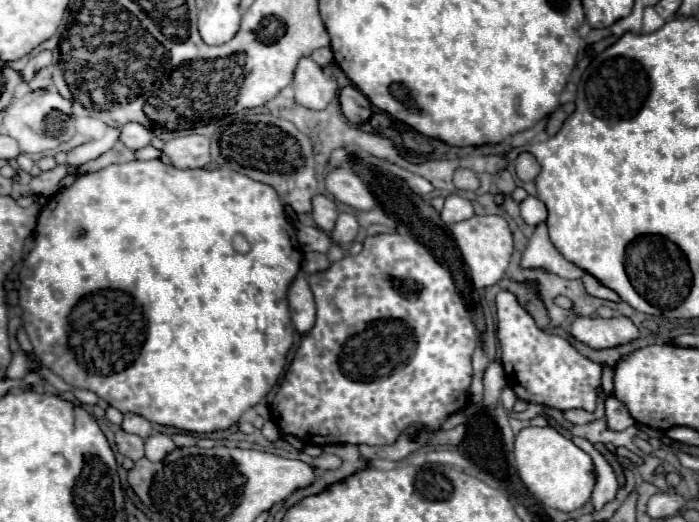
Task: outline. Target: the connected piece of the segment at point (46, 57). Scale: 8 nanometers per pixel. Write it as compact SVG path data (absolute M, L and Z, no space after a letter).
M42 51L42 53L34 55L34 57L28 61L26 69L24 69L24 81L28 81L30 77L34 77L34 73L38 73L42 67L46 67L46 65L50 65L50 63L52 63L52 53L50 53L50 51Z

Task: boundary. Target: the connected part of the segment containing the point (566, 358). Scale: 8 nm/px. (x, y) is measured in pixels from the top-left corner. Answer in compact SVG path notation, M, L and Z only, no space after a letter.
M510 291L496 295L498 309L498 341L502 347L502 365L508 385L518 399L528 403L540 403L560 411L568 409L596 409L596 397L600 393L602 365L582 357L566 339L540 331L532 315L518 303Z

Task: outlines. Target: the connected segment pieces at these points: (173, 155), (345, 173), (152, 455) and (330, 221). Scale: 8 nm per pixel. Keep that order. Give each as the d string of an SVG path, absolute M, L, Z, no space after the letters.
M186 135L166 141L162 153L178 169L198 169L210 163L210 139L206 135Z
M340 167L336 171L330 171L326 175L326 189L334 195L336 201L356 211L370 211L376 207L376 199L372 197L370 189L352 169Z
M152 435L146 439L146 459L150 461L162 461L172 449L176 449L176 445L170 435Z
M316 195L312 199L312 219L322 231L330 233L334 229L336 217L338 217L338 209L332 199L328 199L324 195Z

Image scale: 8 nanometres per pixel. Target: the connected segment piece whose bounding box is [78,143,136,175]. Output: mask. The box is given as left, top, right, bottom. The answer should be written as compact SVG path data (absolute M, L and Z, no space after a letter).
M116 143L108 153L98 157L96 161L88 161L82 167L78 167L78 175L86 175L86 173L92 173L92 171L100 171L100 169L112 165L112 163L126 163L126 161L134 161L134 159L136 159L134 151L130 151L128 147Z

